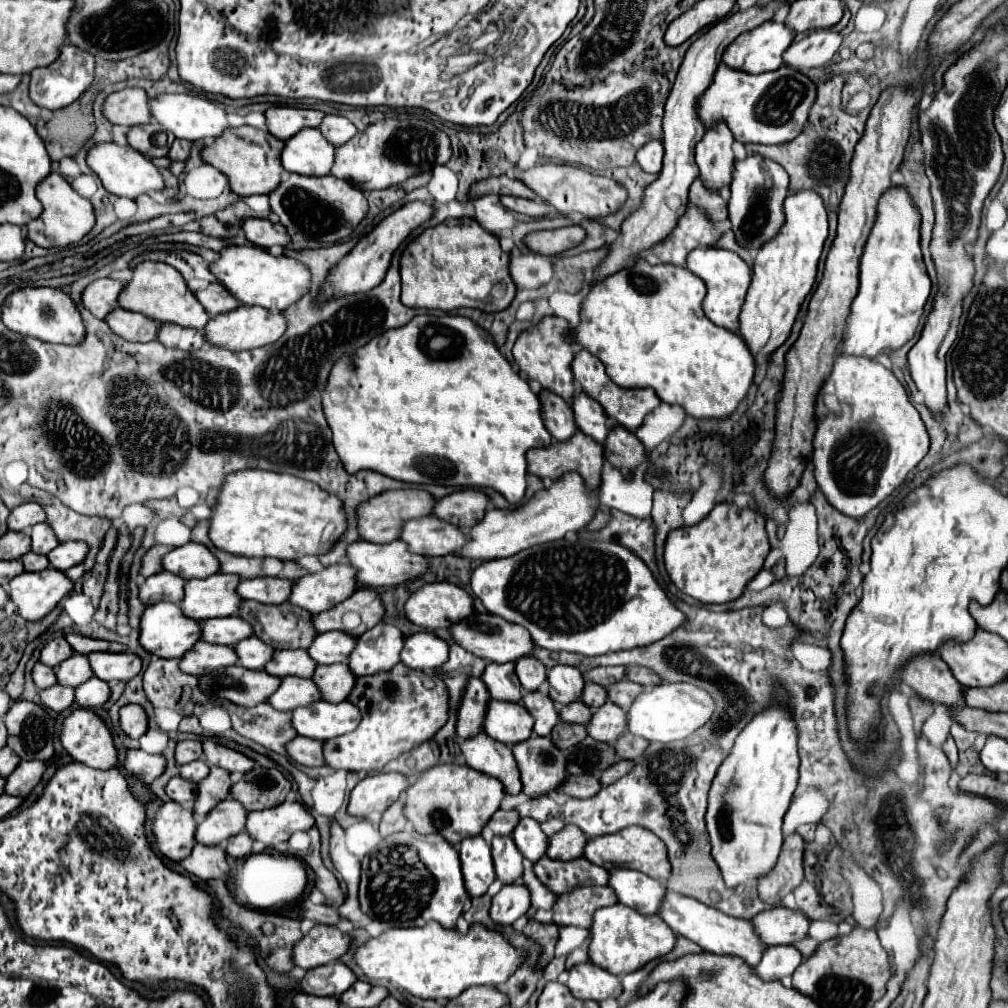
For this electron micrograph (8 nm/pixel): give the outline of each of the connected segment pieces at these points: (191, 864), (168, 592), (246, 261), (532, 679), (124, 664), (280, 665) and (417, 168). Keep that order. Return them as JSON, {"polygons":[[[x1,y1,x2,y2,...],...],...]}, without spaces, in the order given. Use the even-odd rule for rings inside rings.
{"polygons":[[[197,843,191,851,189,857,181,861,181,865,187,869,189,875,201,879,201,881,211,881,211,879,227,879,231,873,231,867,227,863,227,853,221,849,221,845,207,847]],[[161,571,157,575,151,575,141,585,139,595,145,605,155,605,159,601,179,603,185,597,185,579,169,571]],[[225,245,219,251,217,261,209,263,211,273,217,281,243,305,259,305,269,311,283,311,309,289,309,271,305,265,291,257,275,257,255,245]],[[525,657,515,663,517,677,525,691,537,691,547,681,547,669,535,657]],[[91,653,91,669,103,681,129,681,141,671,141,657,135,653]],[[293,649,293,651,277,651,273,661,267,663,265,671,277,677,285,675,297,675,297,677,313,677,317,663,309,657,305,649]],[[385,119,369,125,365,131,351,137,345,145,335,149,335,163,331,175,345,179,363,191,387,189,403,183,417,173,429,173,437,165,445,165,451,157,449,137,425,119]]]}

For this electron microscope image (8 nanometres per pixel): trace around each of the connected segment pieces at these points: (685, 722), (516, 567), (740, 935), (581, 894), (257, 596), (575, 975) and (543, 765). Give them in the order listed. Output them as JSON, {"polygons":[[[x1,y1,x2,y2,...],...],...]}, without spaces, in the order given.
{"polygons":[[[663,683,657,687,647,687,643,695,639,695,631,709,627,711,629,723,627,729,647,741,671,743,679,739,687,739,699,727,703,727,715,711,715,701,711,695,691,683]],[[559,539,529,547,527,551,507,559,487,561,473,571,471,589,489,613,523,625,531,633,535,645,549,651,569,651,585,657,651,645,687,621,685,613,675,607,649,567,637,555,621,545,603,541]],[[667,891,665,901,659,909,659,917,677,933,683,935,687,939,691,939,693,943,701,945,705,951,715,953,715,955,733,955,733,957,741,957,743,961,747,961,751,967,757,967,761,961,763,951,767,949,767,945,763,945,763,941,759,939,759,935,755,933,755,929,751,919,739,919,739,917,729,917,717,909,711,909,707,905,701,905,699,901]],[[583,887,573,889,571,893,559,895,553,905,553,921,557,925,575,925,591,927,593,913,601,907,617,903,617,895,611,887]],[[257,577,257,579,245,579,239,583,237,593,243,599,253,599,267,605,281,605,289,601,291,589,295,581,279,579,279,577]],[[581,963,575,965,571,971,571,977,567,981,567,987,577,999,593,999,603,1001,609,995,619,997,623,993,621,981,617,975,597,967,595,963]],[[531,737,529,741,515,745,513,755,527,797,541,797,555,791,567,777,567,755,557,749,549,737]]]}

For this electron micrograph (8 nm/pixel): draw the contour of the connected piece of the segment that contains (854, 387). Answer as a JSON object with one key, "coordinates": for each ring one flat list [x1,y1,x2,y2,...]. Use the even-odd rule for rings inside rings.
{"coordinates":[[837,355,829,377,823,381,815,401,817,431,813,437,813,465,815,479,827,501,849,517,863,517,877,507,895,487,899,487,907,473,925,457,929,449,929,435,919,411,911,405,905,387,885,369,877,359,859,355]]}

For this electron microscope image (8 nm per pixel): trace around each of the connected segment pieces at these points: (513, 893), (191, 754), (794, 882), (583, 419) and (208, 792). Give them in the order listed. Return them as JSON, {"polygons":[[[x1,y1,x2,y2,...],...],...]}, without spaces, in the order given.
{"polygons":[[[523,883,503,885,501,891,493,897,489,915,497,925,511,925,515,919,527,913,529,905,529,891]],[[179,741,177,743,177,749,175,749,177,765,185,765,185,763,191,763,201,757,203,757,201,741]],[[795,833,785,839,779,861,769,877,759,879,759,899,771,907,779,905,787,893,797,889,803,881,803,839]],[[577,391,575,401,571,403,571,409,573,409,573,415,575,415,575,425,585,435,603,443,607,433,609,433,607,415,603,413,603,407,595,399,591,399,587,393]],[[211,767,211,773,199,783,199,795,195,803,195,817,197,821,203,821,207,813,223,799,227,799,231,789,231,779,225,769]]]}

